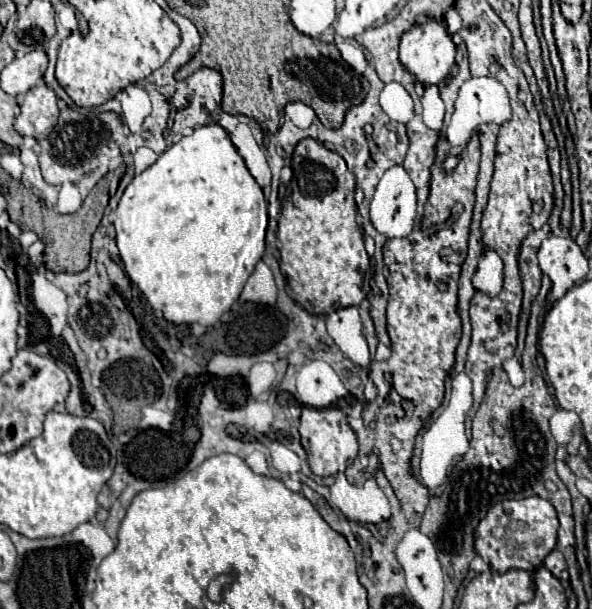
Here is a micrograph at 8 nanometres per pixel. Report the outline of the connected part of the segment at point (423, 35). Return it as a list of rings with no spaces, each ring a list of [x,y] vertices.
[[[426,19],[424,25],[416,25],[402,35],[400,63],[420,85],[440,85],[444,79],[448,79],[454,67],[454,57],[456,57],[456,45],[452,43],[452,37],[448,35],[442,21]]]

